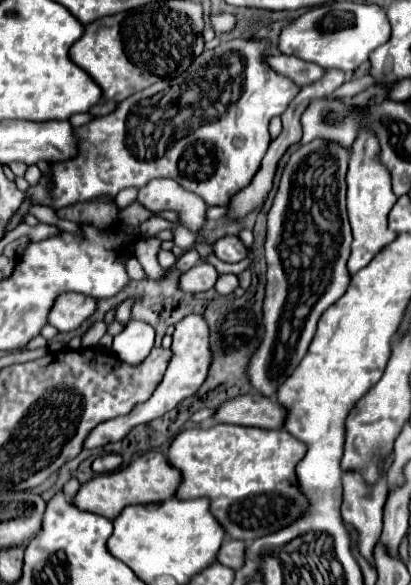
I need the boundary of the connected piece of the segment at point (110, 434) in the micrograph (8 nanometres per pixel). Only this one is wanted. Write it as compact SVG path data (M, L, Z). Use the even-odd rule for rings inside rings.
M189 314L189 316L185 316L183 320L179 320L179 322L175 324L171 354L173 354L173 356L171 356L171 360L169 360L165 378L163 378L163 382L155 388L153 396L151 396L147 402L137 404L127 416L119 416L119 418L101 422L101 424L89 434L85 448L99 448L99 446L105 446L105 444L109 444L109 442L119 442L119 440L123 440L123 438L131 432L131 428L135 428L135 426L139 426L139 424L145 424L145 422L151 422L151 420L155 420L155 418L161 418L163 414L167 414L169 410L173 410L179 402L183 402L185 398L193 396L193 394L203 386L203 382L207 380L207 374L209 374L209 368L211 368L213 354L211 354L209 324L207 324L207 320L205 320L201 314Z

